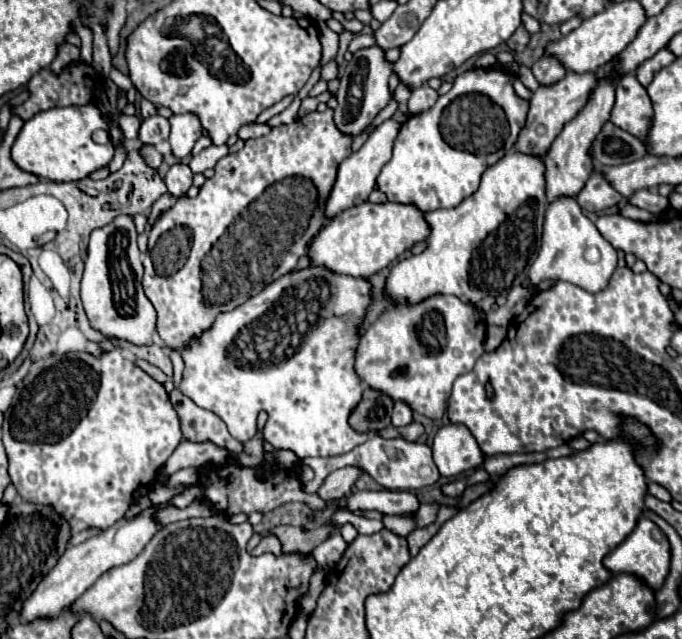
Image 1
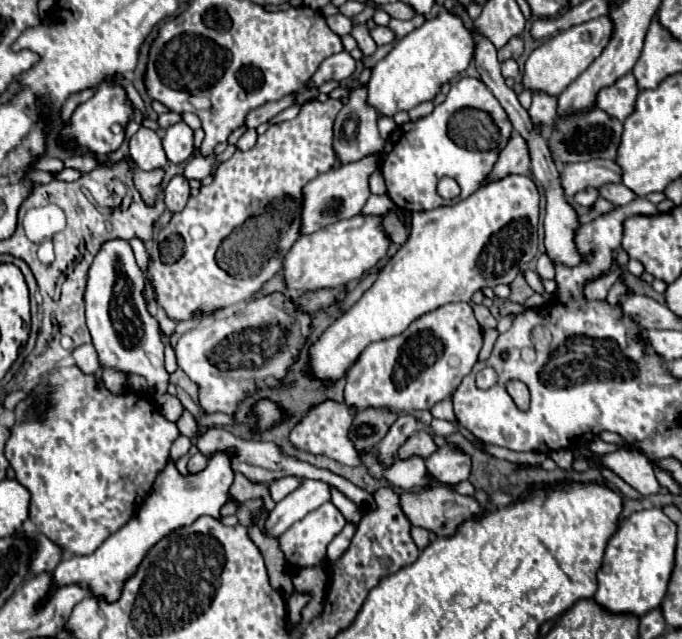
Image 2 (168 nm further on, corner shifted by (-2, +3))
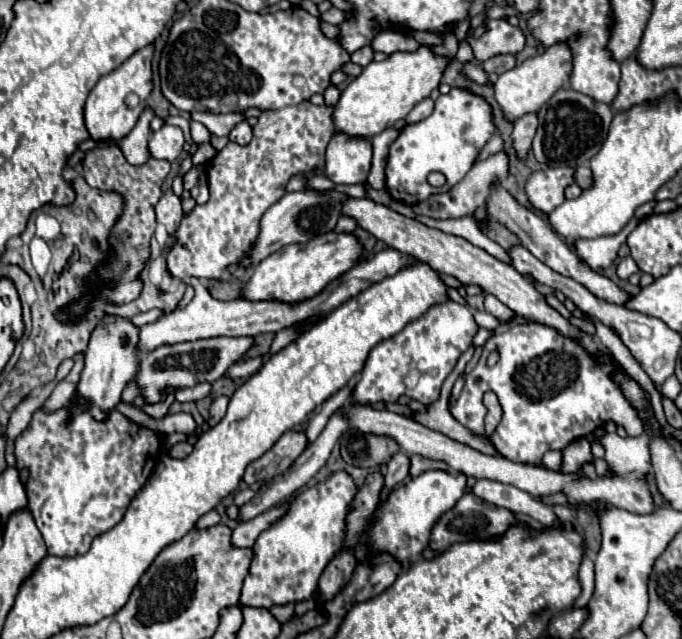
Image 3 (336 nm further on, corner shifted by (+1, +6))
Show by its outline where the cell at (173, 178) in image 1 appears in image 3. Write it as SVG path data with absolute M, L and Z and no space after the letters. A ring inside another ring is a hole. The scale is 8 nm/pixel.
M172 190L164 192L164 196L156 204L156 220L166 226L170 236L176 232L176 228L182 220L182 202Z

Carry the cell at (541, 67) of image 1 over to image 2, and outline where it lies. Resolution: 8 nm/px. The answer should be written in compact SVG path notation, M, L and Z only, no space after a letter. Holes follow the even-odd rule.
M537 91L537 95L533 95L529 117L533 119L533 123L539 123L543 127L545 135L551 131L553 121L557 117L555 109L557 109L557 99L553 99L553 95L545 95L545 91Z

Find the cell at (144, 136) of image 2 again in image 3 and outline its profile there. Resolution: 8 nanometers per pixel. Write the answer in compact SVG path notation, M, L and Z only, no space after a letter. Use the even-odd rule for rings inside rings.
M146 106L146 110L138 118L132 132L128 132L124 138L120 138L116 142L130 164L144 164L150 158L150 154L148 154L148 138L152 134L152 130L150 130L150 120L152 118L154 118L154 110L150 106Z

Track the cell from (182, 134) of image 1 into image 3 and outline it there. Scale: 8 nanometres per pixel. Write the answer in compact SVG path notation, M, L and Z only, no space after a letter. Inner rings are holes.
M164 124L158 132L154 132L148 142L150 156L158 160L168 160L168 162L174 162L182 152L182 148L184 148L182 130L170 124Z

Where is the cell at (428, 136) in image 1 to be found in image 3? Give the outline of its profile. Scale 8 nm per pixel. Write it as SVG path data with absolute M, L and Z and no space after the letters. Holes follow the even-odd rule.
M452 88L448 94L442 94L436 100L436 108L426 120L406 126L398 140L390 146L392 162L388 156L386 190L394 200L406 204L418 204L434 192L448 192L466 176L474 164L474 158L494 132L496 128L492 122L492 110L486 100L468 90ZM434 170L444 172L446 176L446 184L442 188L434 188L426 180L426 176Z

